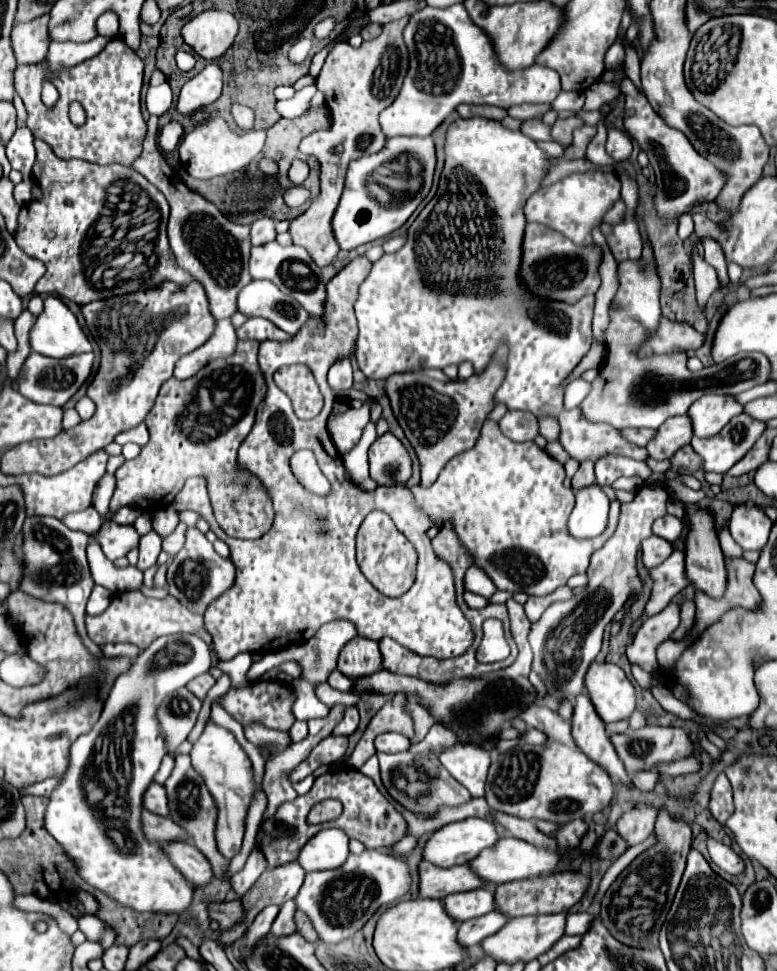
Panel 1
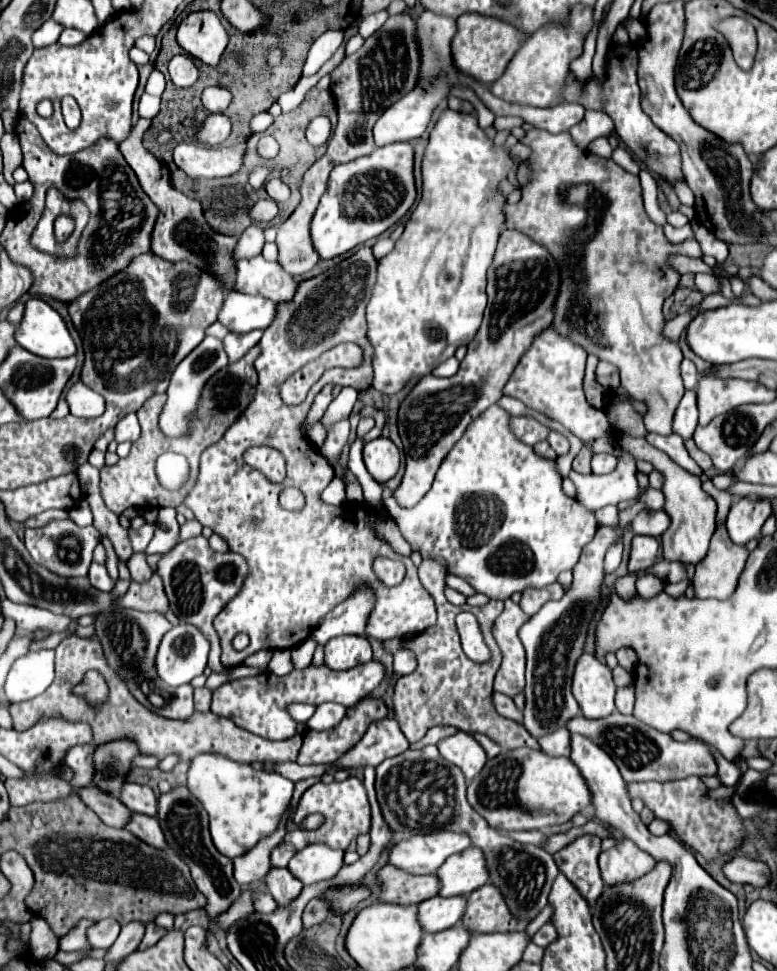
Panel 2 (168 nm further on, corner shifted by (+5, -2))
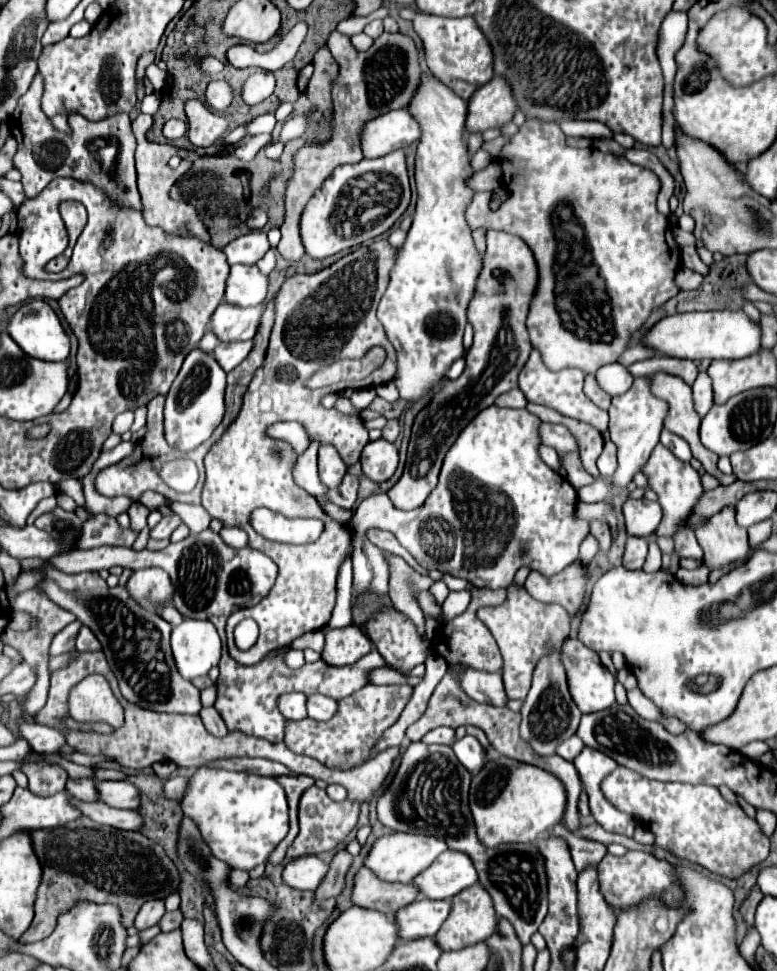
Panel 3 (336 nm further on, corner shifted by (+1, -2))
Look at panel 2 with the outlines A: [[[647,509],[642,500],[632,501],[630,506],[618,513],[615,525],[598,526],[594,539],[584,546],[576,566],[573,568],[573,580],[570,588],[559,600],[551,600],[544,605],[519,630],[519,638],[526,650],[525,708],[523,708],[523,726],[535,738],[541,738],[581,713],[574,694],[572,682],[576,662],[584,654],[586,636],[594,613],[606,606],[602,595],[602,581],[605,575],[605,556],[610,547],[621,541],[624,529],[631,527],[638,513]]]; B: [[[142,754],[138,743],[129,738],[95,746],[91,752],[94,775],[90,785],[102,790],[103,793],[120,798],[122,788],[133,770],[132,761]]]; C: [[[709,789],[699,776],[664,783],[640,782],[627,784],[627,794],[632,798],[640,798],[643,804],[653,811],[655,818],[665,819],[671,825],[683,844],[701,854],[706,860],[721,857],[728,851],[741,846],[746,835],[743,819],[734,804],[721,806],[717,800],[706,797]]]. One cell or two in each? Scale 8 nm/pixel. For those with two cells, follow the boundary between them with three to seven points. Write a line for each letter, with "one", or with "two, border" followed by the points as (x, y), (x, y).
A: one
B: one
C: one

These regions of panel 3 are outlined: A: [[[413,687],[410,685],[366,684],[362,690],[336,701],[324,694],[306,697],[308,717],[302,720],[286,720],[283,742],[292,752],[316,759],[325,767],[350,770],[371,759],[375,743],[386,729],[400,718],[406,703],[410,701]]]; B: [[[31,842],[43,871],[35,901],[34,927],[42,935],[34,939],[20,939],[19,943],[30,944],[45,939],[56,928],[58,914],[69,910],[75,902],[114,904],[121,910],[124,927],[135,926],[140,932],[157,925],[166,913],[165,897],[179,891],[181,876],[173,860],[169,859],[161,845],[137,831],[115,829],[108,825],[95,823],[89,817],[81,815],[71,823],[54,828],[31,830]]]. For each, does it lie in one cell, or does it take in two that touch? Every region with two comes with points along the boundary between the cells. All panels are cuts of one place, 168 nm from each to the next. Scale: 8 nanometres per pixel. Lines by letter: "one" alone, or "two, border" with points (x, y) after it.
A: two, border (337, 701), (336, 712), (328, 719), (319, 721), (308, 717)
B: two, border (164, 899), (150, 898), (135, 915), (134, 925)

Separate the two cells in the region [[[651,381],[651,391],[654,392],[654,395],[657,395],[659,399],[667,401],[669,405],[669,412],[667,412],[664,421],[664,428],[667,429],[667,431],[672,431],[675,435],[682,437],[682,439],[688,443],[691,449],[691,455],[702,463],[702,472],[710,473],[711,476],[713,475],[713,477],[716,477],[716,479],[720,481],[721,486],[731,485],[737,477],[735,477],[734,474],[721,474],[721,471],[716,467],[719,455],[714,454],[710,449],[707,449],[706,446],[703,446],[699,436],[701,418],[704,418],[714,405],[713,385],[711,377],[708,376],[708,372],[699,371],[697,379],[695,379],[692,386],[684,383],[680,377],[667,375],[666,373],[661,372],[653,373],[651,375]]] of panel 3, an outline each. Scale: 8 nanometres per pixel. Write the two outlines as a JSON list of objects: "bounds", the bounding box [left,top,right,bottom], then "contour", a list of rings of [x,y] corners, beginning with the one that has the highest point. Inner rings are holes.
[{"bounds":[691,371,714,418],"contour":[[[699,371],[697,379],[695,379],[691,389],[695,410],[698,412],[698,415],[700,415],[700,418],[704,418],[714,405],[713,385],[711,377],[708,376],[708,372]]]},{"bounds":[651,372,737,486],"contour":[[[661,372],[653,373],[651,375],[651,381],[651,391],[654,392],[654,395],[657,395],[659,399],[667,401],[669,405],[669,412],[667,412],[667,416],[664,421],[664,428],[667,429],[667,431],[672,431],[675,435],[682,437],[682,439],[688,443],[691,449],[691,455],[702,463],[702,472],[710,473],[711,476],[713,475],[713,477],[716,477],[716,479],[720,481],[721,486],[731,485],[737,477],[735,477],[734,474],[721,474],[721,471],[716,467],[719,455],[714,454],[710,449],[707,449],[706,446],[703,446],[700,440],[699,430],[701,427],[701,418],[695,410],[691,386],[684,383],[680,377],[667,375],[666,373]]]}]

